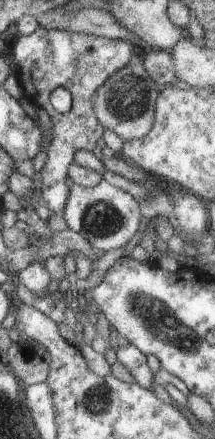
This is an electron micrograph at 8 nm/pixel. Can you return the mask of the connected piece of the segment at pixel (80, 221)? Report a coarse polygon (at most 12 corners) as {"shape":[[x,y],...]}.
{"shape":[[101,180],[71,186],[62,217],[101,252],[131,244],[138,202]]}

